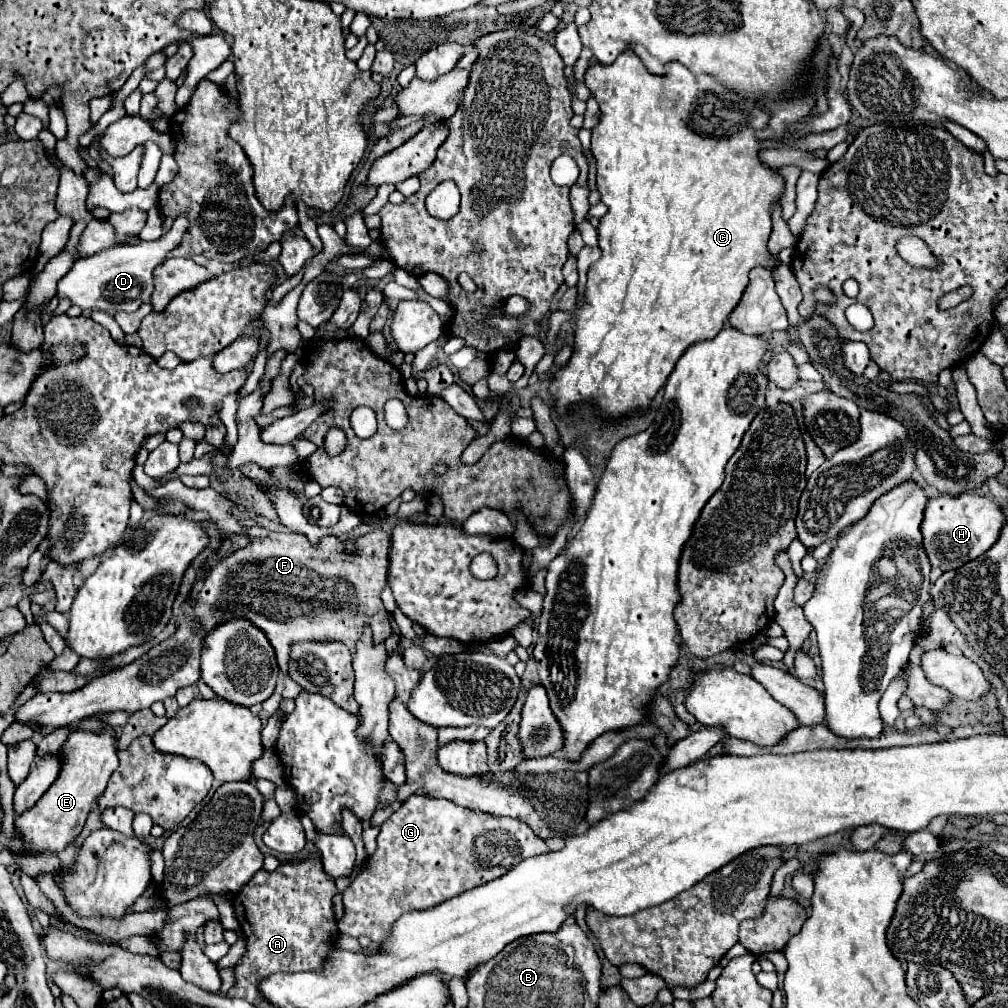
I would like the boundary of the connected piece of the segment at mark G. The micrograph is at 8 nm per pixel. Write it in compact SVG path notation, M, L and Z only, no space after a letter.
M411 796L403 806L381 826L377 836L377 850L367 858L357 876L343 892L345 916L341 918L339 932L349 936L369 936L373 944L381 944L391 930L391 924L405 912L425 910L437 906L465 890L477 888L489 880L495 880L509 872L517 862L529 856L545 854L545 842L533 834L533 830L519 820L499 818L483 812L475 812L453 804L451 800L435 800L425 796Z

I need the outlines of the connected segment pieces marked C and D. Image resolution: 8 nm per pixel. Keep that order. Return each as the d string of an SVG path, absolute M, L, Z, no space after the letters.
M625 52L611 66L603 66L603 64L591 66L585 74L585 84L593 92L601 108L599 124L593 128L591 150L597 160L597 190L601 194L601 202L605 202L609 210L597 226L601 260L597 260L587 272L587 288L583 294L583 304L571 312L553 314L553 318L557 316L555 322L561 322L561 320L573 322L575 346L573 346L573 356L567 362L567 366L555 372L549 384L549 396L559 416L567 414L579 402L589 402L591 406L597 408L597 416L601 416L603 420L617 422L629 414L647 410L651 400L659 392L659 388L667 382L681 354L691 344L699 340L715 338L723 330L729 314L737 306L737 300L745 292L749 270L753 270L755 266L763 266L769 272L775 270L777 260L767 250L767 240L771 234L769 212L771 212L771 202L773 200L779 202L785 184L783 184L783 178L775 170L765 168L757 156L761 148L761 140L755 140L755 130L761 130L767 126L767 120L769 120L767 112L763 112L757 104L743 102L739 96L727 92L723 86L715 84L711 76L693 76L687 68L683 68L683 64L667 64L667 76L651 76L643 68L643 62L633 52Z
M179 214L177 220L173 222L171 230L155 242L139 242L133 246L115 246L115 248L101 250L93 256L79 258L71 266L71 272L67 272L67 276L63 276L63 280L59 280L57 296L71 298L71 302L75 306L79 306L81 310L89 308L89 310L103 310L109 314L115 314L119 310L135 312L143 302L151 300L153 270L165 262L167 252L171 252L173 248L177 248L181 244L181 238L189 230L189 226L191 224L189 224L187 216Z

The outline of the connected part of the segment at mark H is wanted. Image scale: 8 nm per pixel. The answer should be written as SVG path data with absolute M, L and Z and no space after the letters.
M963 494L957 498L937 496L931 498L925 508L923 530L921 530L923 546L931 566L939 566L943 572L947 572L985 554L997 542L1003 526L1005 526L1005 516L995 500L989 500L979 494Z

